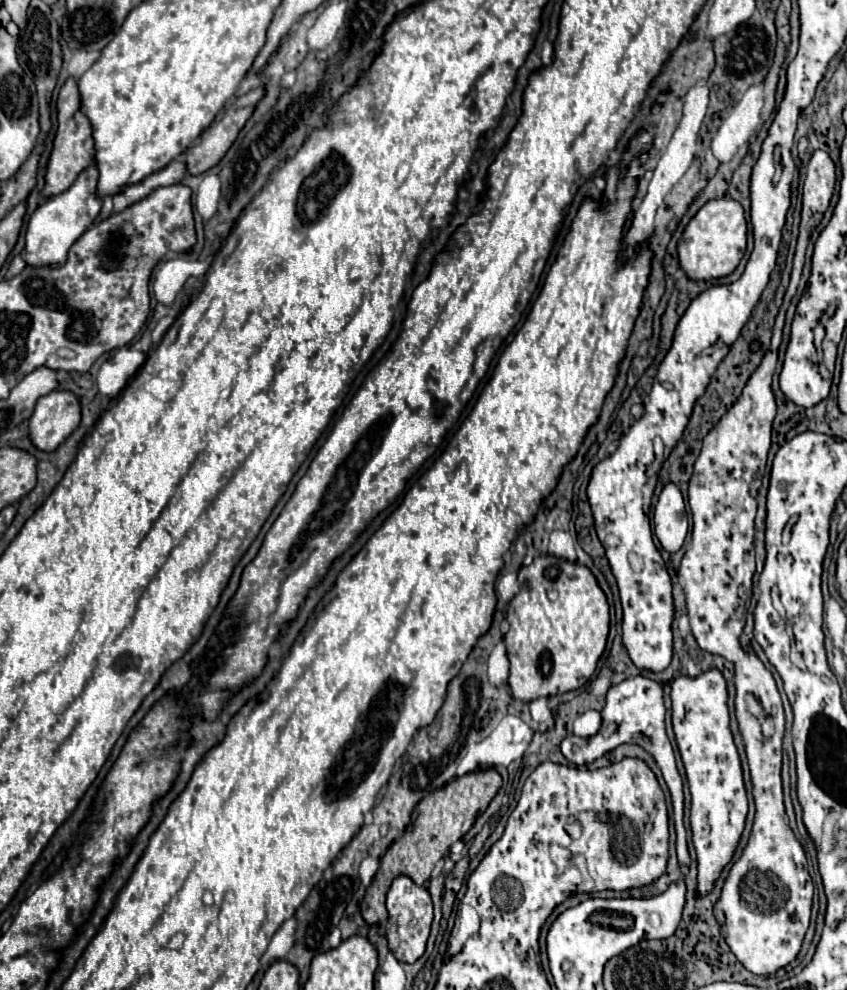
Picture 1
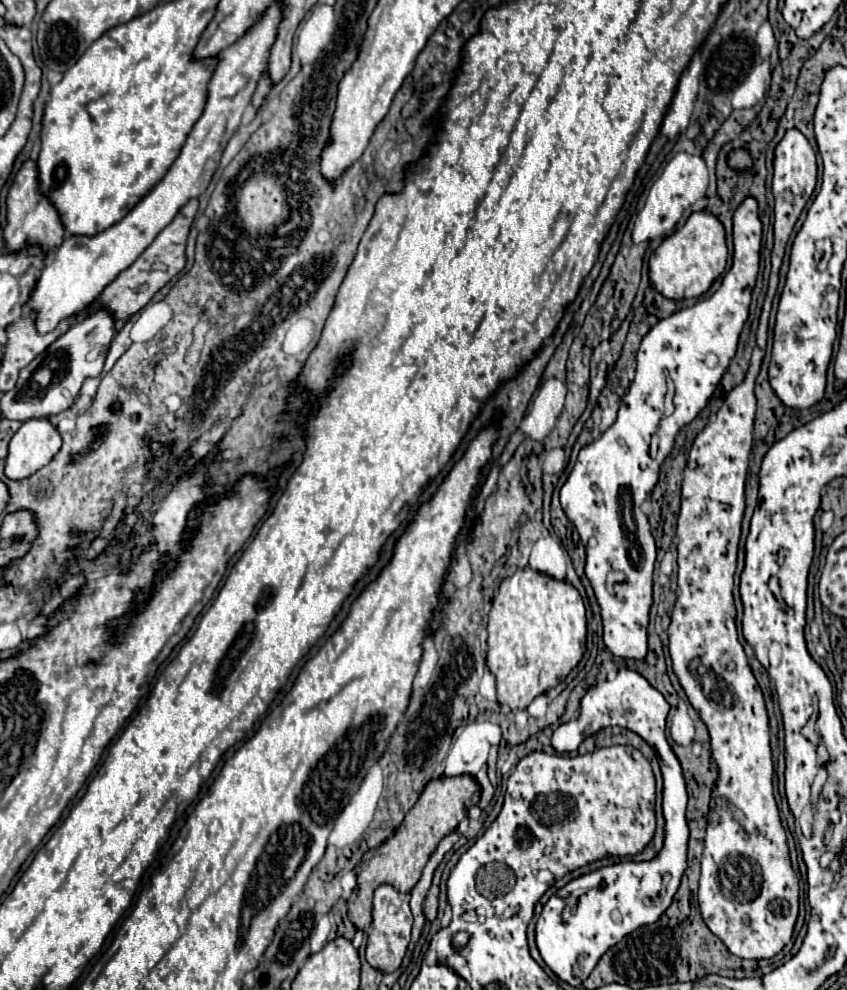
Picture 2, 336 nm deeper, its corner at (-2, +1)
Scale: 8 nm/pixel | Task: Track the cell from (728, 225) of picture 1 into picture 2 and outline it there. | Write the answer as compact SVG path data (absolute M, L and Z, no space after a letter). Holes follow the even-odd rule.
M708 211L692 213L684 227L662 241L662 245L652 253L650 283L666 299L690 299L700 297L712 285L712 281L724 271L728 259L726 235L722 223Z

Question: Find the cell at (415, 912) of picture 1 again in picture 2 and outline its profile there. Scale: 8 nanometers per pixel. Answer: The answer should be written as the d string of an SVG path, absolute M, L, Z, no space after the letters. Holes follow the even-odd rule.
M380 885L374 891L372 899L372 931L366 943L366 961L370 963L370 967L382 973L394 973L406 955L410 929L412 929L412 911L408 907L408 901L392 885Z

